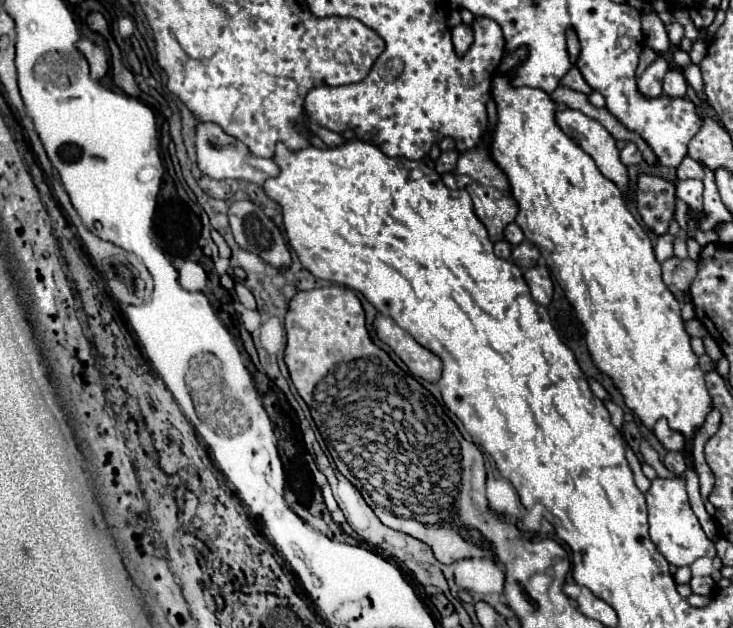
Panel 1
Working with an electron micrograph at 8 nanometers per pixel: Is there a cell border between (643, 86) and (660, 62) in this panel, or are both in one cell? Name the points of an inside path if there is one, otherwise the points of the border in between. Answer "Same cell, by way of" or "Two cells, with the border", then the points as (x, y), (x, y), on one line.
Same cell, by way of (647, 77)

